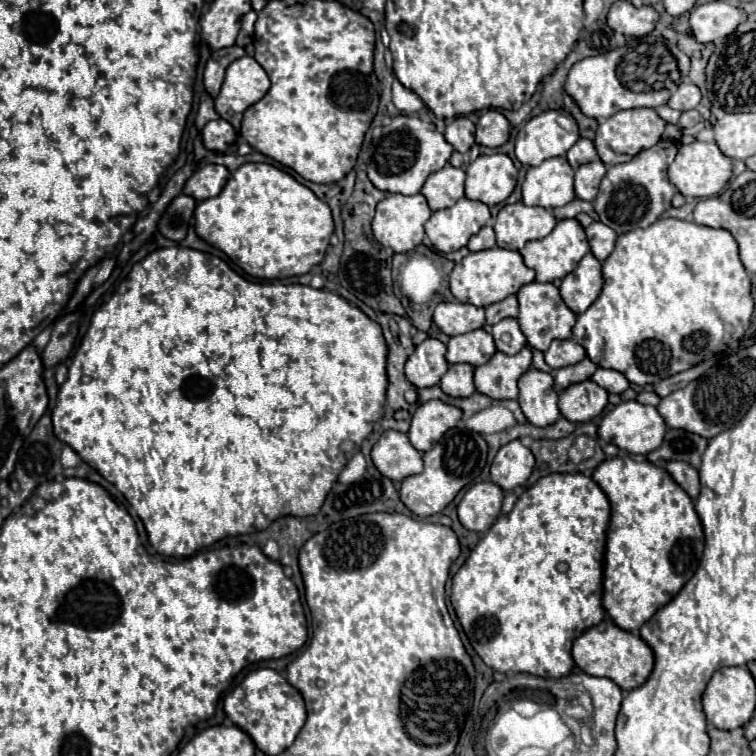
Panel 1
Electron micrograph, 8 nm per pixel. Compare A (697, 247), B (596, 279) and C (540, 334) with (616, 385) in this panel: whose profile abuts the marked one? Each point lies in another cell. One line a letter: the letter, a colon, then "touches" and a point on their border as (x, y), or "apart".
A: touches (616, 371)
B: apart
C: apart

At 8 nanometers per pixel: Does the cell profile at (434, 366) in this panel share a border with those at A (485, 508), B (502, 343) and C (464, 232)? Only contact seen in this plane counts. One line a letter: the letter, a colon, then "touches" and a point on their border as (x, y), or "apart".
A: apart
B: apart
C: apart

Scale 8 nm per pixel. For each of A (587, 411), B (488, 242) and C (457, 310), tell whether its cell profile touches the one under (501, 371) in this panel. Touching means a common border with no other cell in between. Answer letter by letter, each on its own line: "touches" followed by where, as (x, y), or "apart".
A: apart
B: apart
C: apart

